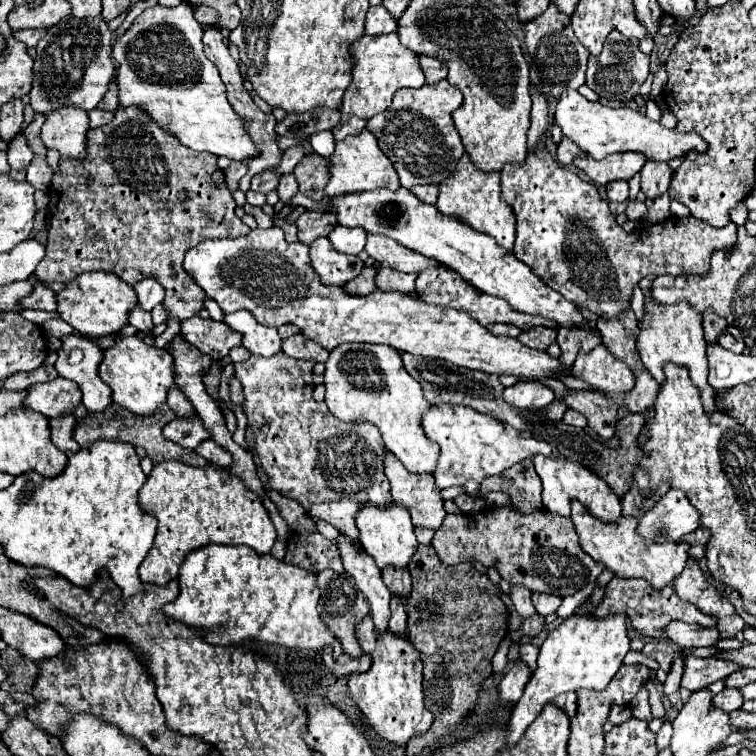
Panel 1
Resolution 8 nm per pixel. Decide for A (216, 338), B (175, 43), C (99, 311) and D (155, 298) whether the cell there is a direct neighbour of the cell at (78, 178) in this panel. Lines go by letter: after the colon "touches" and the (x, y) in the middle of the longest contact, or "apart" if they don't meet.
A: touches (189, 317)
B: touches (168, 130)
C: touches (101, 270)
D: touches (157, 281)

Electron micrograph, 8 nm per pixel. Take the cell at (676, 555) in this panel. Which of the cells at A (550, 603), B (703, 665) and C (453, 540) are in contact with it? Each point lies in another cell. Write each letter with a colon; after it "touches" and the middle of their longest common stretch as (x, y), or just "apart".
A: apart
B: apart
C: touches (582, 548)

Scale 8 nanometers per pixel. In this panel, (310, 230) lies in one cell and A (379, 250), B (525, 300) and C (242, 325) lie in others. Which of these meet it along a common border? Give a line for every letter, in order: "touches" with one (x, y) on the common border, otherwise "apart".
A: apart
B: touches (333, 215)
C: apart

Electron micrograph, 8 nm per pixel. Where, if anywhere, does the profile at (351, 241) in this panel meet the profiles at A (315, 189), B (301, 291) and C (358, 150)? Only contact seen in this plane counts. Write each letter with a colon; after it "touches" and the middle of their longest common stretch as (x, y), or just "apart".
A: apart
B: apart
C: apart

